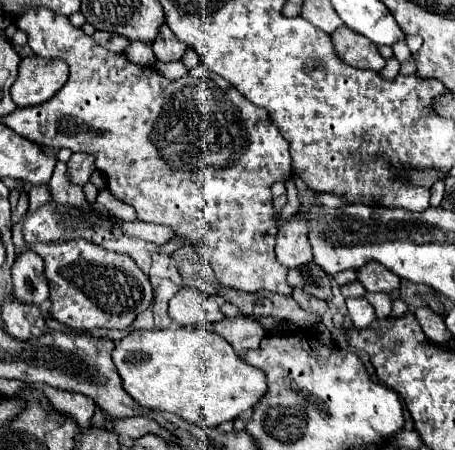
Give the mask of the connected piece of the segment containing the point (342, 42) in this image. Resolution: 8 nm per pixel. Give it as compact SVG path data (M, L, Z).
M339 26L331 36L333 46L337 46L337 54L341 54L341 60L349 62L351 66L377 72L385 66L385 58L379 54L377 46L373 46L373 42L369 42L365 36L349 30L347 26Z

